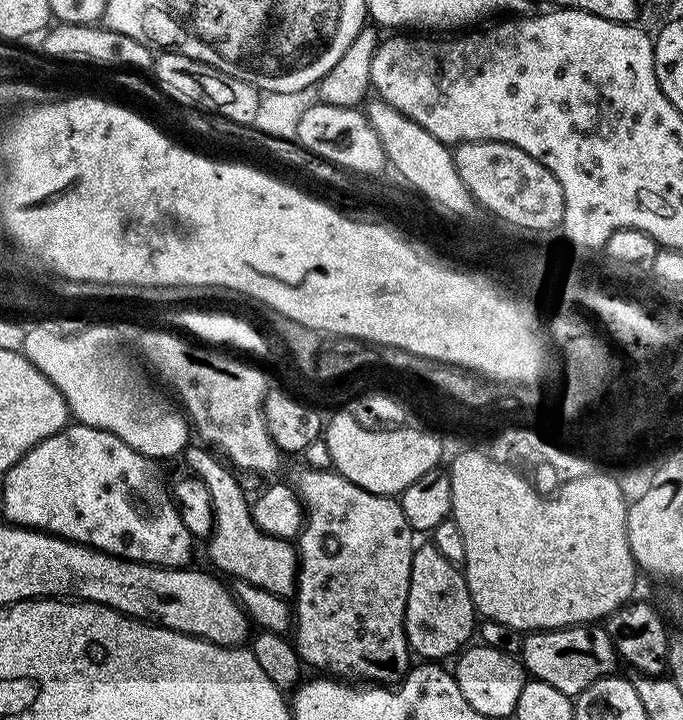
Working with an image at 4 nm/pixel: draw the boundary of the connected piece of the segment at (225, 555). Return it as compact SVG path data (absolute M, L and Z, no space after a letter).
M199 447L185 448L182 461L184 460L185 466L192 471L189 473L204 483L206 490L210 490L210 502L214 506L214 526L206 544L208 544L208 556L212 559L211 567L217 573L229 572L236 580L245 580L254 586L262 586L262 590L270 590L270 594L291 597L296 591L297 549L289 541L266 534L256 525L249 497L244 497L244 492L236 481L237 473L223 459L213 455L207 447Z

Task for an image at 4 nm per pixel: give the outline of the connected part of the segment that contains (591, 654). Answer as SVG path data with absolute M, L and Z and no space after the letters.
M599 623L576 624L572 628L549 628L524 636L522 663L529 677L550 682L562 694L577 697L598 678L609 675L618 664L610 634Z

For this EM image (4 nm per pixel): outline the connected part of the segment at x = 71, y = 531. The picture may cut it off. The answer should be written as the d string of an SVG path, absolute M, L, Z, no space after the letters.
M79 422L69 423L60 432L56 432L50 438L38 442L29 452L24 453L24 457L18 461L13 468L3 473L4 480L4 516L3 519L10 524L19 524L21 528L34 528L37 532L49 532L52 536L61 536L63 540L72 540L76 544L84 544L87 548L96 548L100 552L105 552L111 556L120 556L123 560L136 560L139 564L157 564L159 568L182 568L189 563L192 556L192 544L194 537L180 517L180 511L176 509L175 503L170 499L169 493L152 492L152 480L148 475L154 467L153 461L136 452L122 438L118 438L114 433L107 432L101 428L92 428L88 424Z

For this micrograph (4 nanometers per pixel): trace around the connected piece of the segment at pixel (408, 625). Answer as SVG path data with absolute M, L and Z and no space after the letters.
M431 542L417 547L410 562L410 590L406 598L406 614L404 615L404 629L408 639L408 647L413 653L420 655L424 662L444 662L447 656L455 657L473 639L478 628L478 613L474 602L470 598L468 583L463 571L457 565L447 560L441 551Z

